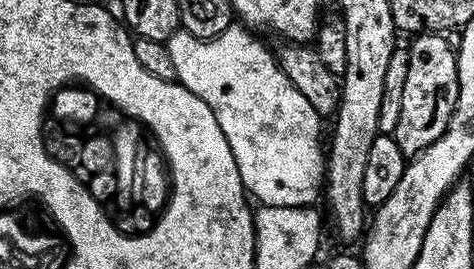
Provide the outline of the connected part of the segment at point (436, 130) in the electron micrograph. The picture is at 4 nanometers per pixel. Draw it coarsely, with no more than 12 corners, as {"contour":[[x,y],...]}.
{"contour":[[438,32],[408,46],[400,152],[444,136],[458,99],[458,55]]}

